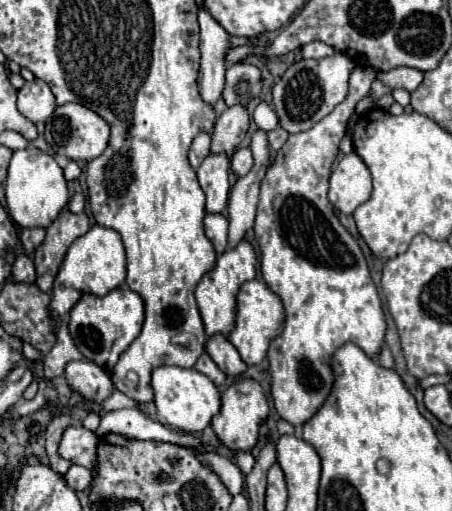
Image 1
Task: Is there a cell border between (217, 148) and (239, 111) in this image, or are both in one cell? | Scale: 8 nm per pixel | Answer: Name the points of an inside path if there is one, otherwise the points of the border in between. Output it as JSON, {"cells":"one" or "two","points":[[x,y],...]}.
{"cells":"one","points":[[230,130]]}

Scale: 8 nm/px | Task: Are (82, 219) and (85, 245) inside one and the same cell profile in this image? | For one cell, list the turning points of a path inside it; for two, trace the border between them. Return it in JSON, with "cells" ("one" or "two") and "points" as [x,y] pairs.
{"cells":"two","points":[[51,293],[68,248],[80,236],[86,234],[91,227]]}

